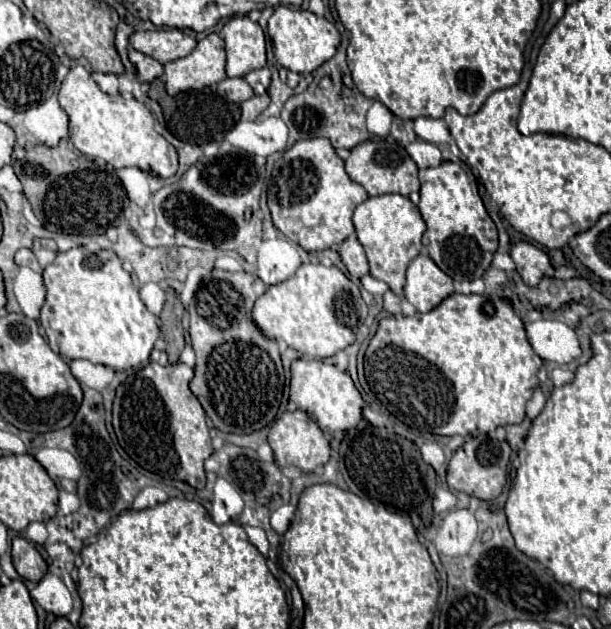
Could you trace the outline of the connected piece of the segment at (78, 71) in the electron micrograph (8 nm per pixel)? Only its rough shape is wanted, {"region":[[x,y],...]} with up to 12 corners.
{"region":[[79,64],[59,104],[69,138],[115,168],[175,176],[160,105],[136,74],[101,92]]}

